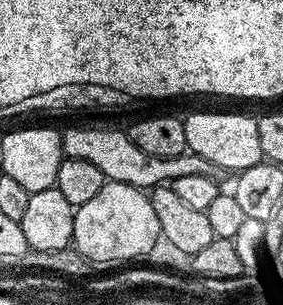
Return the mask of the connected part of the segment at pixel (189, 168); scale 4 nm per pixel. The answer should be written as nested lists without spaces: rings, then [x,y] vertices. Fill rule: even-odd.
[[[73,127],[62,134],[61,149],[66,159],[88,161],[97,166],[108,182],[142,189],[172,184],[175,177],[198,176],[216,180],[219,175],[219,168],[215,164],[188,149],[179,157],[151,157],[151,153],[143,153],[143,149],[131,141],[128,130],[116,131],[113,127]]]

